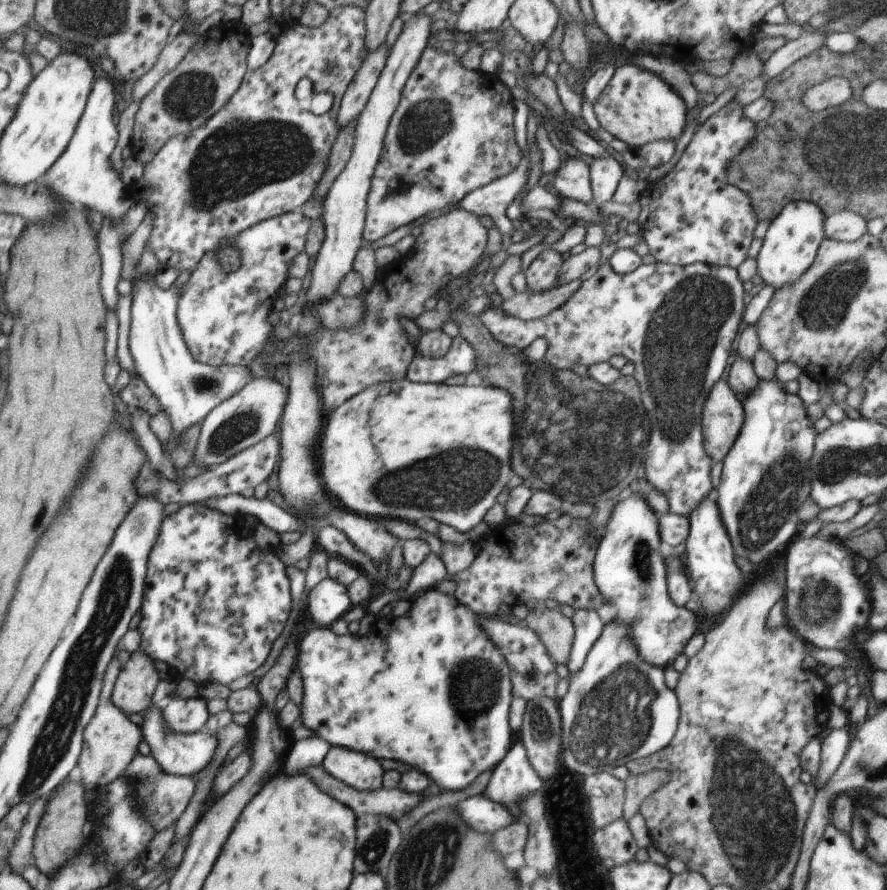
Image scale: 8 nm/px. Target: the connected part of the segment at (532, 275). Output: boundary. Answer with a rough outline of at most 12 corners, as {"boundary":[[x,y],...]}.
{"boundary":[[554,248],[540,252],[526,270],[534,293],[555,289],[564,262]]}

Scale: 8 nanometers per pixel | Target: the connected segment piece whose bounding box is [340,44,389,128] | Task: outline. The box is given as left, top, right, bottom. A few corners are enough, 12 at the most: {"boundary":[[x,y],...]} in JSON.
{"boundary":[[386,44],[368,54],[340,111],[341,128],[360,118],[385,67]]}

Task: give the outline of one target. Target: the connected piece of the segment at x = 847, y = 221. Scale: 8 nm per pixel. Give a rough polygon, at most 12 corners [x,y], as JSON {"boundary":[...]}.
{"boundary":[[860,213],[826,218],[824,236],[855,241],[867,232]]}

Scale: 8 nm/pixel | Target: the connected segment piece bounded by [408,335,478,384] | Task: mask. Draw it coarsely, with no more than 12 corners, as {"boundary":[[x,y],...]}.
{"boundary":[[453,338],[440,358],[416,354],[408,380],[442,384],[476,368],[476,350]]}

